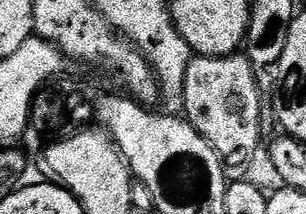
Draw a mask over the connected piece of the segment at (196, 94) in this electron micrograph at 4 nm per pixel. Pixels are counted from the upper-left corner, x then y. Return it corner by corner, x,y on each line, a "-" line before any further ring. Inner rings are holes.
235,52
225,58
194,56
184,80
184,117
220,156
230,182
241,182
247,177
250,165
262,142
262,109
260,92
252,64
245,53

